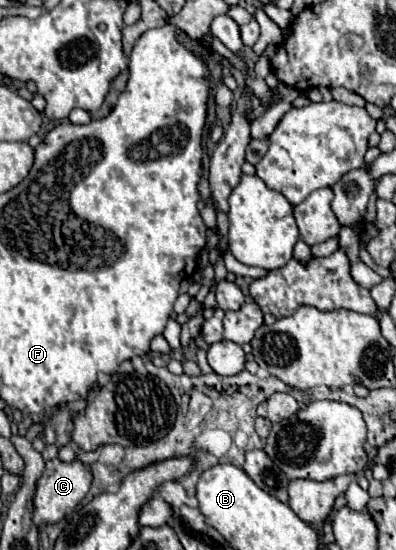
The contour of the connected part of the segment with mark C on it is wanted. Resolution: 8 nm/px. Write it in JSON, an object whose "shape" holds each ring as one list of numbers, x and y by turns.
{"shape":[[52,458,46,462,46,468,36,484,36,494,34,494,34,522,38,526,60,522,66,512,72,512,78,502,86,496,92,484,92,472,90,468,80,462,80,458,74,458,72,462,62,462,58,458]]}

